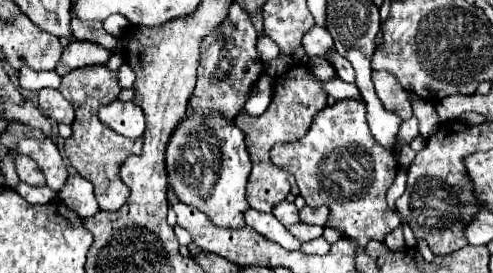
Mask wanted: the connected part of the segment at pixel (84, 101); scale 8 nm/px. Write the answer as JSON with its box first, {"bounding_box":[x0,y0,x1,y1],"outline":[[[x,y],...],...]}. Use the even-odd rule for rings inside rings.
{"bounding_box":[60,65,142,211],"outline":[[[86,65],[74,69],[62,77],[62,85],[60,85],[60,93],[76,109],[72,135],[64,141],[66,157],[70,159],[70,165],[94,185],[94,195],[98,199],[100,209],[104,211],[118,211],[126,203],[130,189],[120,177],[120,167],[130,155],[142,155],[142,139],[122,137],[98,119],[98,109],[108,101],[118,99],[120,91],[122,87],[118,83],[118,71],[112,71],[106,65]]]}

